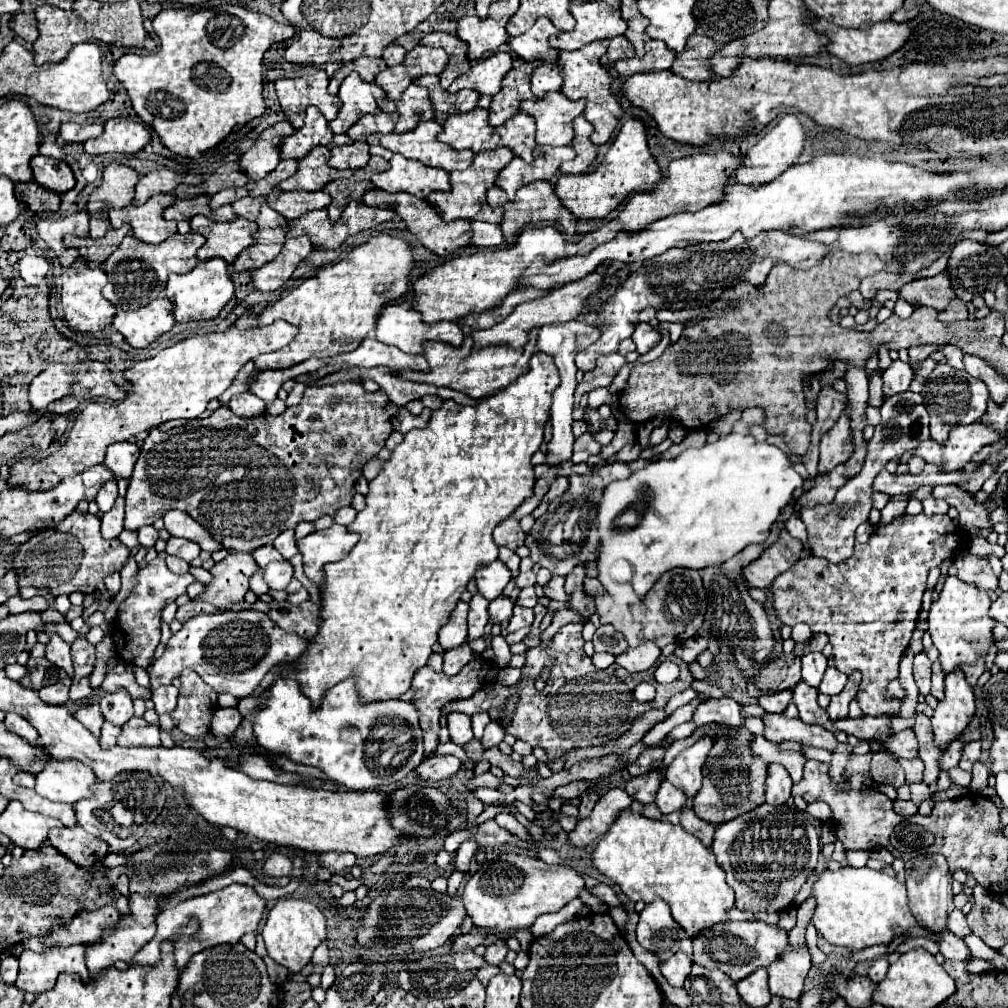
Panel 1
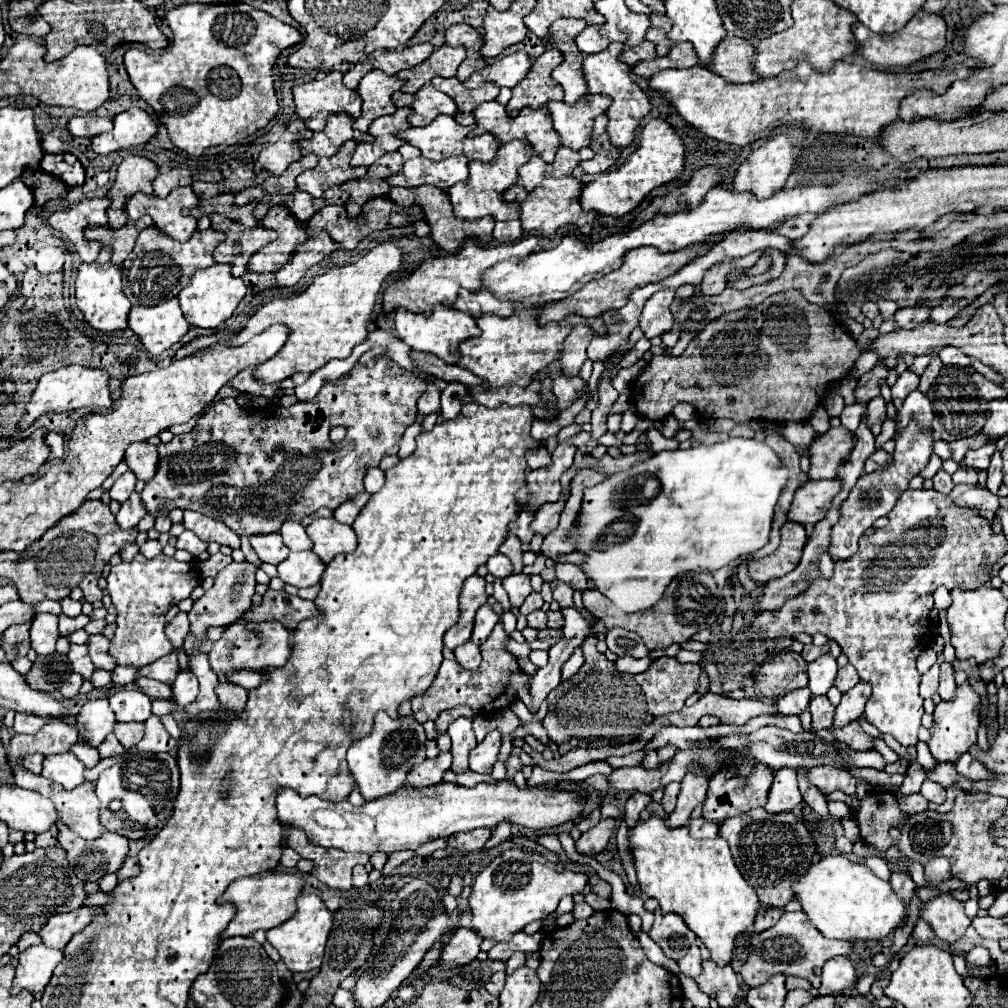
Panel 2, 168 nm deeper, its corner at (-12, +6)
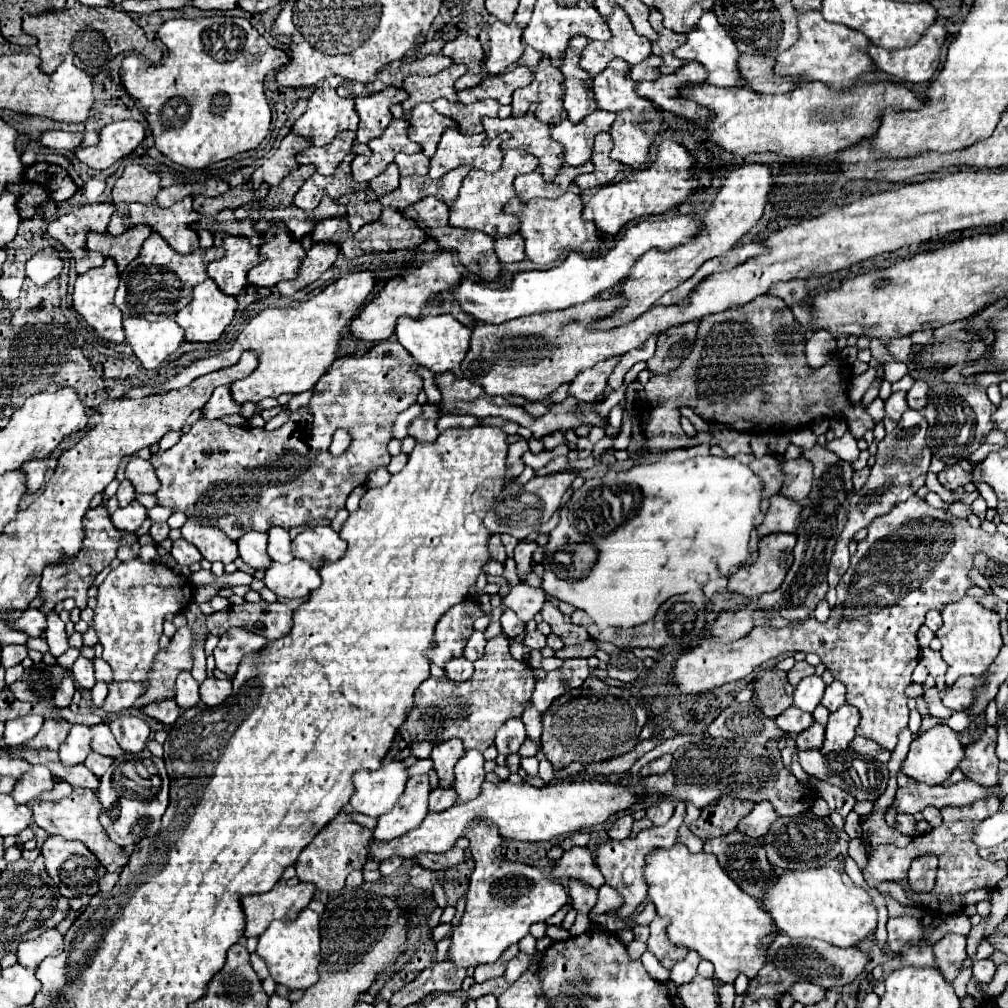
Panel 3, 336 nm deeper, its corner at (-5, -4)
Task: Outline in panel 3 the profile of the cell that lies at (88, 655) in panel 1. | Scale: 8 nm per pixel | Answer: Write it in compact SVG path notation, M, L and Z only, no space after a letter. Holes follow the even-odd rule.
M96 658L94 660L94 668L96 668L96 680L100 680L100 682L106 682L106 684L110 684L112 682L112 668L108 666L108 662L104 662L104 660L100 660L100 658Z

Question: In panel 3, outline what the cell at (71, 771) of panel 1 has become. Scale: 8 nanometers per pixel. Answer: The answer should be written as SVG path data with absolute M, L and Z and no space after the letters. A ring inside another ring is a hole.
M32 766L26 774L22 774L16 780L12 798L18 804L28 804L38 794L42 794L44 790L52 790L52 788L54 788L54 782L52 782L50 770L46 770L46 766Z

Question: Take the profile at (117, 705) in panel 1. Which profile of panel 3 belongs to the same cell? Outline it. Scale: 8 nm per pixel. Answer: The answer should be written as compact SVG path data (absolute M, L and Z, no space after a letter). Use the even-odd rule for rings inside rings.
M120 716L110 722L110 730L124 752L138 754L146 748L150 728L144 720L136 716Z

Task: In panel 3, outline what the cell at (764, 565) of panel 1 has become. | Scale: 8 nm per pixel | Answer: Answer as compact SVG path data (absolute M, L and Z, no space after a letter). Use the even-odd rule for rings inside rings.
M776 532L776 534L770 534L770 536L764 536L760 542L758 542L758 558L756 562L750 562L742 568L738 568L736 572L732 572L728 576L728 590L736 592L736 594L742 594L746 598L758 598L760 594L764 592L772 592L776 590L788 568L792 566L792 550L796 546L796 536L794 534L786 534L786 532Z

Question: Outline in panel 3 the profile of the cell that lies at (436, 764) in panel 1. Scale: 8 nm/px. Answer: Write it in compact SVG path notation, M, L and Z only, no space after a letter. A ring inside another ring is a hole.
M426 774L408 778L406 788L396 806L378 818L378 826L372 832L372 840L390 842L418 828L428 814L428 796L430 784Z

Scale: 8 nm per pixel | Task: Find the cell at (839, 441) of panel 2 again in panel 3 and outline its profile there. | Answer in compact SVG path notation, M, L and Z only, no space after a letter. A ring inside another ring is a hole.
M804 458L786 460L782 462L782 474L784 474L784 482L782 482L780 494L796 502L804 500L814 482L810 462L804 462Z

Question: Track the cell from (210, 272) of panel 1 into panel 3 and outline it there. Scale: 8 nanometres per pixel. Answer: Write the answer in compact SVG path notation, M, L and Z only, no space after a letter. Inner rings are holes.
M204 280L194 288L194 300L176 314L188 342L216 342L232 322L238 302L222 294L214 280Z

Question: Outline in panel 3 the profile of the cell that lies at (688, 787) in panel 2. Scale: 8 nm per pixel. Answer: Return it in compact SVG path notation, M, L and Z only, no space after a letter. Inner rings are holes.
M678 802L676 804L676 810L674 810L674 816L662 824L662 826L654 826L652 830L642 830L642 834L638 834L636 838L626 838L626 840L608 840L608 842L602 842L602 844L596 844L596 854L594 854L594 864L598 866L598 870L602 872L602 876L606 878L606 884L612 886L624 900L624 904L610 912L614 918L630 918L634 914L634 910L638 908L638 904L642 900L646 900L648 896L648 884L644 880L644 868L646 868L646 856L656 850L656 848L672 848L676 844L676 838L678 838L678 828L684 820L684 802Z

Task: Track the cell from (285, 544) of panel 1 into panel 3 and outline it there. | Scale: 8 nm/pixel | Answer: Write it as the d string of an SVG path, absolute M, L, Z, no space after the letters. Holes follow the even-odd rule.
M272 528L268 532L268 554L276 562L290 562L294 558L290 548L290 534L284 528Z

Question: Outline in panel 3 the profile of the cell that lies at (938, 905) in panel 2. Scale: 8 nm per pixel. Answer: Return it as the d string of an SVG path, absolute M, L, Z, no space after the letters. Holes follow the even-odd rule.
M948 934L934 944L936 966L948 982L954 982L964 960L966 960L966 938L958 934Z

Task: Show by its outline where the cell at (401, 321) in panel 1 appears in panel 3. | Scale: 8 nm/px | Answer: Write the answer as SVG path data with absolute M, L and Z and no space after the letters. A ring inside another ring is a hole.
M450 314L442 316L426 316L422 320L412 320L412 318L400 318L396 326L396 338L398 342L412 354L414 360L418 360L422 366L428 370L442 374L442 372L452 372L456 376L462 376L460 364L468 352L470 346L470 336L472 328L460 324L454 320Z

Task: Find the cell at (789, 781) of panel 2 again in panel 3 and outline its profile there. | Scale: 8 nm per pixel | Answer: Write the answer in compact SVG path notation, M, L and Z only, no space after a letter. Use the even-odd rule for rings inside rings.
M758 802L754 804L752 812L748 816L742 818L742 822L738 824L738 830L746 836L758 838L762 834L766 834L766 830L770 828L770 824L778 818L778 814L774 812L770 802Z

